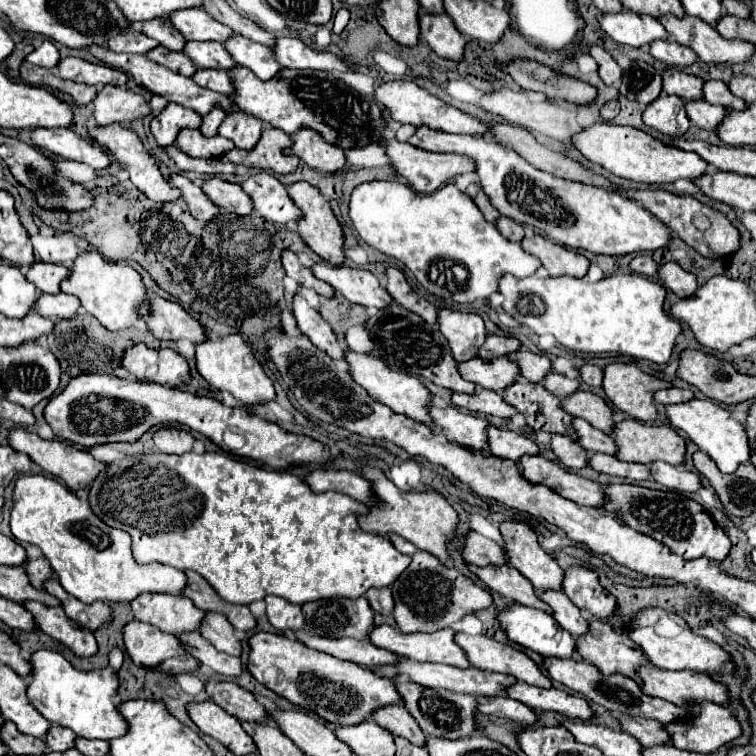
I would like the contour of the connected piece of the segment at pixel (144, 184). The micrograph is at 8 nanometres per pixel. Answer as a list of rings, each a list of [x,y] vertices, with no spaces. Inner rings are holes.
[[[108,125],[108,127],[92,127],[92,129],[90,129],[90,135],[98,141],[98,145],[102,145],[102,147],[106,147],[106,149],[110,151],[110,155],[122,165],[122,169],[128,171],[130,181],[132,181],[142,193],[146,193],[148,199],[152,199],[152,201],[156,201],[156,203],[168,203],[168,201],[176,201],[176,199],[182,197],[180,189],[172,187],[170,181],[160,173],[158,163],[156,163],[154,157],[144,149],[140,137],[138,137],[134,131],[130,131],[130,129],[122,127],[122,125]]]

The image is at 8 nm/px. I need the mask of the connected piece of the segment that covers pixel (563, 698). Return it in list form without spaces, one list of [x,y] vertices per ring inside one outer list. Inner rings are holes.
[[[516,683],[512,689],[508,689],[506,695],[528,705],[534,711],[556,711],[570,719],[590,719],[592,717],[592,711],[582,697],[568,695],[566,691],[560,691],[554,687],[540,689],[528,683]]]

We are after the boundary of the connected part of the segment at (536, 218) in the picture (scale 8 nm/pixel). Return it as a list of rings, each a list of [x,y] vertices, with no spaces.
[[[422,125],[408,143],[424,151],[460,153],[472,157],[476,161],[476,173],[480,177],[482,189],[490,197],[490,203],[504,217],[510,217],[522,225],[532,225],[560,245],[584,249],[596,255],[628,255],[664,249],[672,241],[670,229],[638,203],[602,187],[544,173],[530,165],[516,151],[496,143],[492,137],[452,135],[444,131],[432,131]]]

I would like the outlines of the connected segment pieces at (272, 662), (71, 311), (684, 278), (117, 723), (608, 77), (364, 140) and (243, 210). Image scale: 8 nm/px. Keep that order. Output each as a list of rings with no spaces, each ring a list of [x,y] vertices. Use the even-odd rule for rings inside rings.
[[[256,633],[250,637],[248,643],[248,671],[252,673],[252,677],[274,693],[286,697],[298,709],[308,709],[326,719],[330,729],[338,725],[362,723],[366,717],[372,715],[374,709],[402,703],[392,679],[380,677],[356,663],[310,649],[294,637],[286,637],[284,633]]]
[[[40,293],[36,305],[32,307],[42,317],[60,317],[60,319],[72,319],[76,317],[76,309],[80,307],[80,301],[68,293]]]
[[[666,263],[666,265],[660,265],[660,281],[664,283],[666,289],[674,291],[676,297],[680,299],[686,299],[686,297],[692,297],[698,289],[698,281],[696,281],[696,275],[684,271],[678,263]]]
[[[116,647],[110,653],[110,663],[104,669],[80,671],[56,651],[36,651],[30,659],[32,683],[28,685],[28,699],[52,725],[68,727],[78,737],[104,741],[124,737],[124,733],[128,731],[128,723],[124,721],[124,717],[120,717],[118,703],[114,701],[116,689],[120,687],[116,673],[120,671],[122,661],[124,655]]]
[[[590,45],[588,51],[596,59],[596,63],[598,63],[598,75],[602,77],[602,81],[606,85],[612,85],[614,81],[618,81],[622,77],[620,65],[612,59],[612,55],[606,49],[602,49],[600,45]]]
[[[236,67],[230,71],[234,79],[236,91],[232,95],[234,103],[244,111],[258,119],[262,119],[270,127],[278,127],[288,135],[300,129],[314,129],[322,135],[330,145],[352,149],[364,147],[370,143],[382,145],[384,131],[388,123],[382,119],[382,107],[368,95],[360,95],[352,87],[348,87],[342,79],[334,77],[328,71],[312,71],[312,69],[282,69],[272,81],[260,81],[252,71],[244,67]]]
[[[212,177],[204,183],[202,189],[218,207],[222,207],[230,213],[236,213],[240,217],[252,215],[252,199],[244,193],[244,189],[240,185]]]

